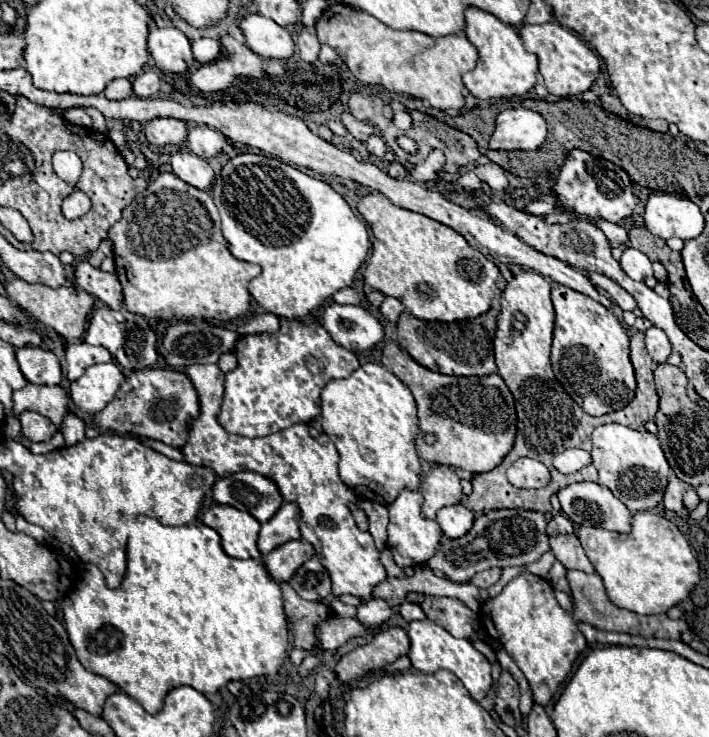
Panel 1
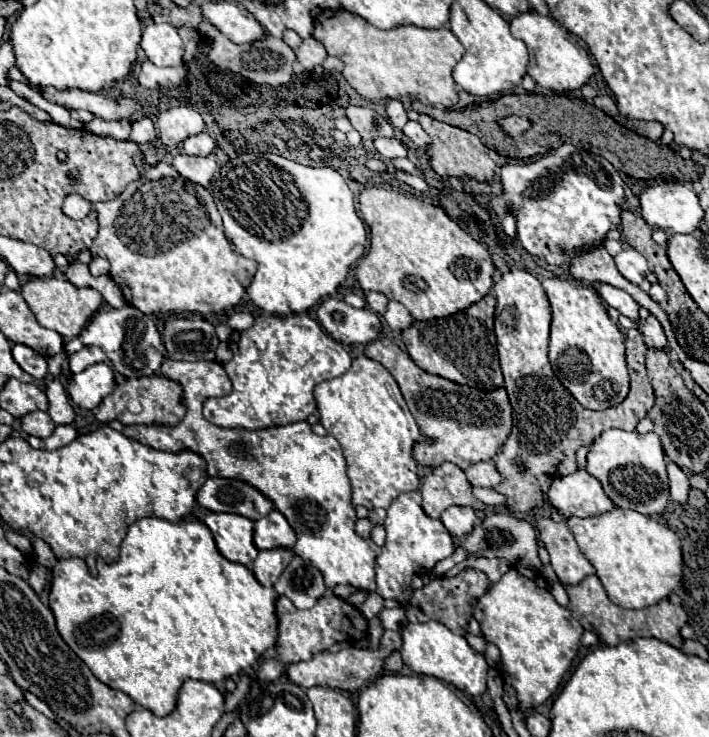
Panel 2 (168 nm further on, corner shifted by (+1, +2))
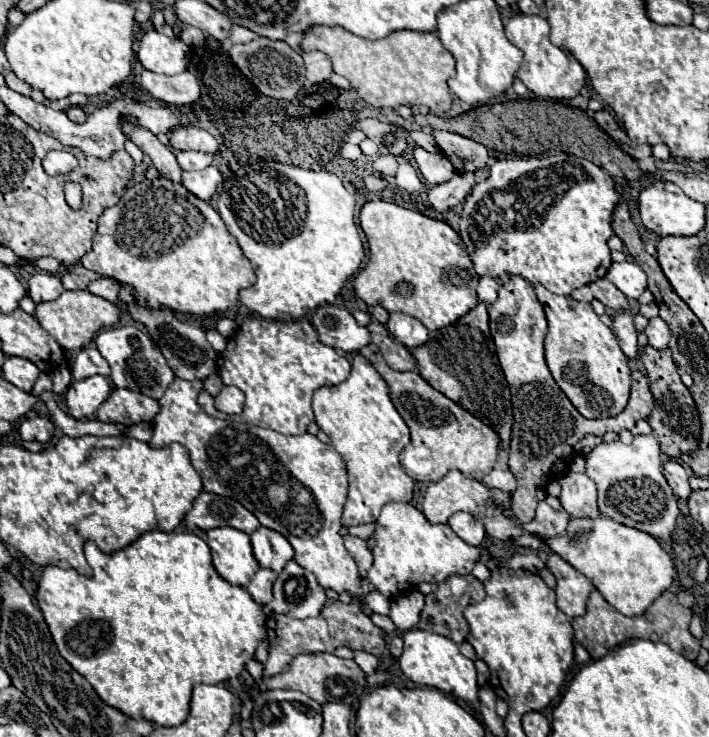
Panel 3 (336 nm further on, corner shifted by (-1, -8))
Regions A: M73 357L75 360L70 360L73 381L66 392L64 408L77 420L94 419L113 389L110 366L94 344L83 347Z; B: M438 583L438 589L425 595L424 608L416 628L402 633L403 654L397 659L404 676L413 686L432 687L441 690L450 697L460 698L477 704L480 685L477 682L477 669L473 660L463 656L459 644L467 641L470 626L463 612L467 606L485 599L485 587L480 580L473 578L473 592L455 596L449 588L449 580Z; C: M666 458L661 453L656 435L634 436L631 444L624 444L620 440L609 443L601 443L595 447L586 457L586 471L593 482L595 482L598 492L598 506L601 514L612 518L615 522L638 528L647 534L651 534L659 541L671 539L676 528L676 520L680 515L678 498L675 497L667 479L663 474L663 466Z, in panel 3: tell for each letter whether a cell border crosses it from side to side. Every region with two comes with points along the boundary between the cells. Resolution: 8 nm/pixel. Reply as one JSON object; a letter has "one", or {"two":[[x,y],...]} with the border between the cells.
{"A":{"two":[[109,377],[96,374],[73,380]]},"B":{"two":[[417,627],[449,637],[457,645]]},"C":"one"}

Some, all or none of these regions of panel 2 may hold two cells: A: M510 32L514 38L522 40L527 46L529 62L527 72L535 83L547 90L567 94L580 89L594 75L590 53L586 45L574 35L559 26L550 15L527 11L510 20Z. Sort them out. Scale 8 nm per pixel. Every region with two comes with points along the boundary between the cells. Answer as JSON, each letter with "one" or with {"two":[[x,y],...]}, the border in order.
{"A":"one"}

